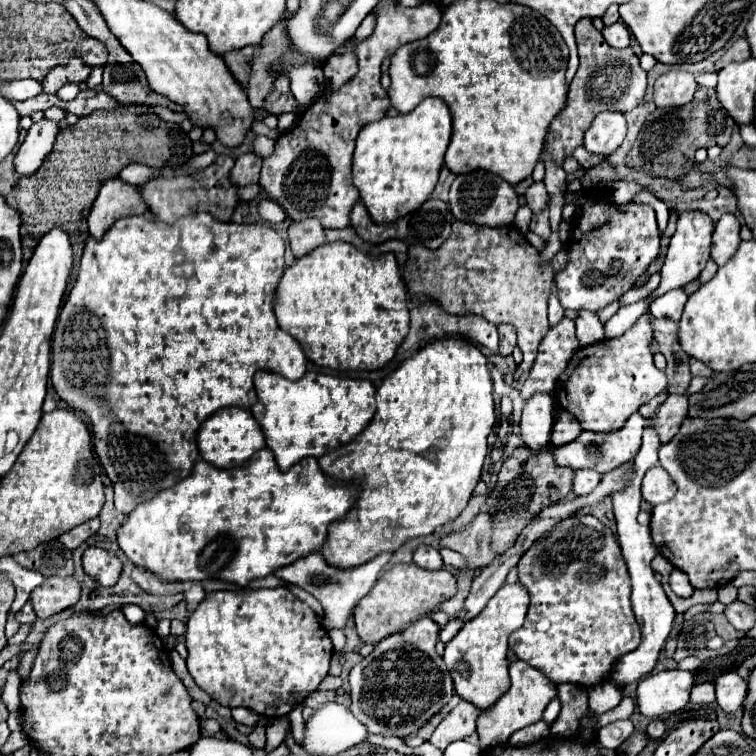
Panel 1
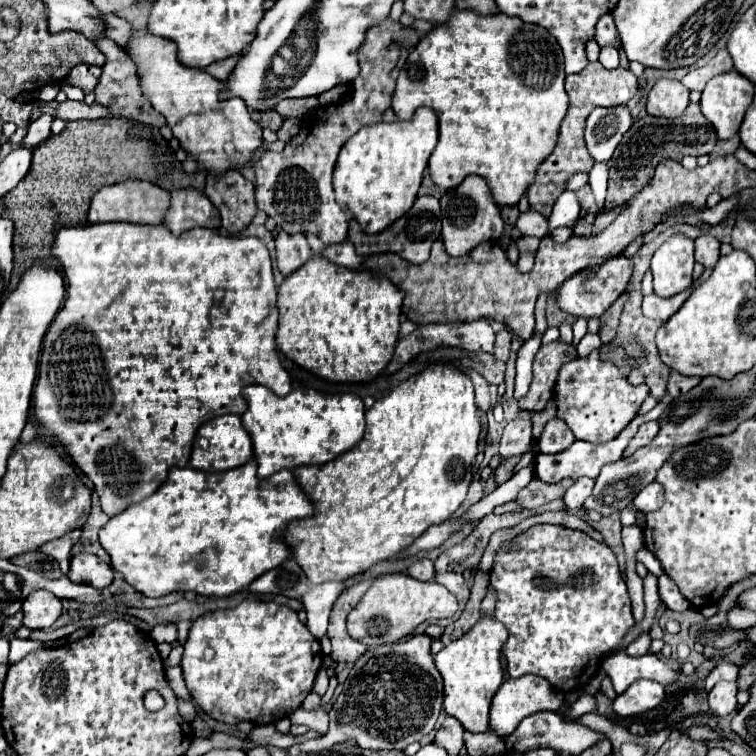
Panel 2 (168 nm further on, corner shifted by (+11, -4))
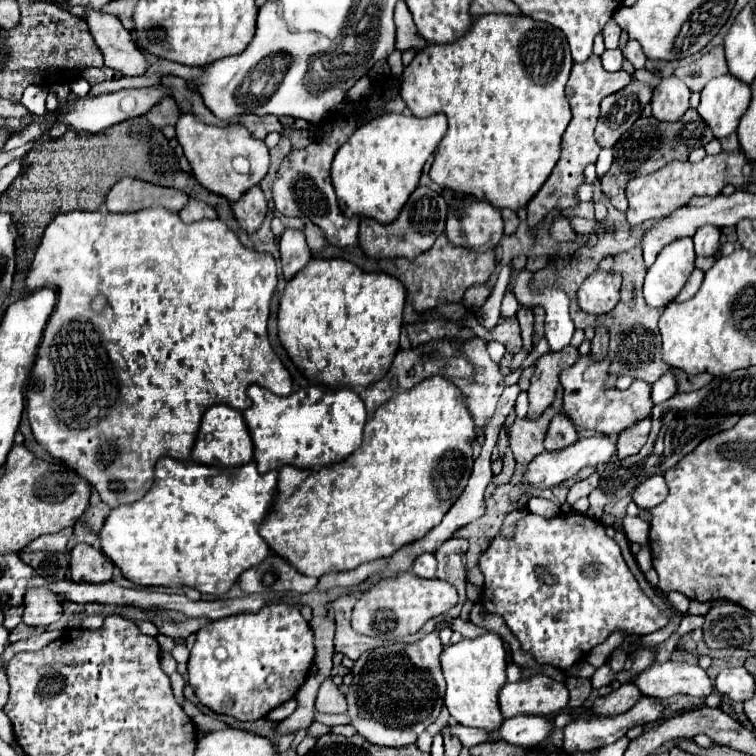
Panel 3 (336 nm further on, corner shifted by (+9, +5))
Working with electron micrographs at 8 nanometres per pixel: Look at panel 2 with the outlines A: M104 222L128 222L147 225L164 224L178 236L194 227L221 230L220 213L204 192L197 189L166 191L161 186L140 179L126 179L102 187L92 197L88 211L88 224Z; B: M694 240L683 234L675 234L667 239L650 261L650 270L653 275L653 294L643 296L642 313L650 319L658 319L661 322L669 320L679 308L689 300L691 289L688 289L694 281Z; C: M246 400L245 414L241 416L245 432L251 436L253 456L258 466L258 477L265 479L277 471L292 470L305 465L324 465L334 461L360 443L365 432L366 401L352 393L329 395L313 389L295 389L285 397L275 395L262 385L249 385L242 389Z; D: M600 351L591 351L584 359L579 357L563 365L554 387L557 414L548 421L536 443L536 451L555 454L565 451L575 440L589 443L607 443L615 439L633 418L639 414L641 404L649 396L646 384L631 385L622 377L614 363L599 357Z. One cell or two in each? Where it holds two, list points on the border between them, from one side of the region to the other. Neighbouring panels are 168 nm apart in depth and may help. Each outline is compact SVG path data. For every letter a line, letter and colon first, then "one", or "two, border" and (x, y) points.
A: two, border (170, 192), (169, 205), (162, 220), (163, 223)
B: two, border (687, 289), (685, 288), (667, 297), (653, 294)
C: one
D: two, border (556, 417), (565, 423), (575, 439)

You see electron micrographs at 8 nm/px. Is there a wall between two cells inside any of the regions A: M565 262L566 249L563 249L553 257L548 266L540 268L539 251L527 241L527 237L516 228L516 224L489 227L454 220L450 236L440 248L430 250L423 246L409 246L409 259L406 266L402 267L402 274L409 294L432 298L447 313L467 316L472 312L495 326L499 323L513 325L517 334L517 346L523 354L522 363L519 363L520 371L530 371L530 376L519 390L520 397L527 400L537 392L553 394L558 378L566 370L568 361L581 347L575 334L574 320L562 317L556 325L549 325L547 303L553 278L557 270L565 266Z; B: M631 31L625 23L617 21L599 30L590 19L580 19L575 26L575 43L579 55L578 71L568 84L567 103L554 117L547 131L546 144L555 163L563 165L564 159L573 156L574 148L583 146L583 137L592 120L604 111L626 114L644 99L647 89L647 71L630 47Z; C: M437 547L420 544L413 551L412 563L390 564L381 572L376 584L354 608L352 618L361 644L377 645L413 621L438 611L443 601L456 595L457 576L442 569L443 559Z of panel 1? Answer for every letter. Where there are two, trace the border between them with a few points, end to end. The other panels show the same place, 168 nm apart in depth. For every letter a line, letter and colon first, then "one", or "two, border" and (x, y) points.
A: two, border (550, 325), (539, 341), (535, 357), (529, 368), (530, 370)
B: two, border (601, 30), (601, 35), (611, 46), (618, 48), (628, 46)
C: two, border (413, 561), (421, 568), (429, 570), (441, 568)

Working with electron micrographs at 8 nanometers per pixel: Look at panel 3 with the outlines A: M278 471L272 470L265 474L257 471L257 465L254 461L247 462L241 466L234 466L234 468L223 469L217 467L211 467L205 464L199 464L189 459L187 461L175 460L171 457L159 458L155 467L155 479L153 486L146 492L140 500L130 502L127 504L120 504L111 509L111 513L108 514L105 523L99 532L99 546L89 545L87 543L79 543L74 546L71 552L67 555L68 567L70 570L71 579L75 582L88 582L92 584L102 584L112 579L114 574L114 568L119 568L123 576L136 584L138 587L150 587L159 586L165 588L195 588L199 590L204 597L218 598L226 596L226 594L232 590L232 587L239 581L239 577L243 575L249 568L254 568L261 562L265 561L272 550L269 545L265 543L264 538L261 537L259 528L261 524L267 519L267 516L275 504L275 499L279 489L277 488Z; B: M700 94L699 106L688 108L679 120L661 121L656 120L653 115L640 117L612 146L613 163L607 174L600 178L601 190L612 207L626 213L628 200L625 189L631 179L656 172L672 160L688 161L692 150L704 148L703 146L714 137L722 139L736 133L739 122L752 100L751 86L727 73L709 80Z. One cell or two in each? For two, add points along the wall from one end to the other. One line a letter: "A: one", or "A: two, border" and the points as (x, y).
A: two, border (99, 546), (98, 548), (115, 566)
B: two, border (696, 108), (696, 111), (714, 136)

